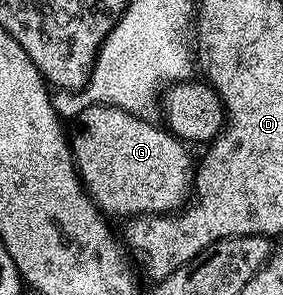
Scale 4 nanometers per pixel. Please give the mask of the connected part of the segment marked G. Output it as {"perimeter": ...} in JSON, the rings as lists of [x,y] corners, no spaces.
{"perimeter":[[[88,105],[71,122],[72,160],[76,163],[76,172],[80,175],[80,182],[83,183],[84,190],[92,196],[92,202],[100,208],[101,213],[111,215],[113,218],[115,218],[114,216],[124,217],[123,219],[131,218],[133,215],[167,215],[177,212],[189,200],[194,189],[194,160],[192,161],[191,155],[188,154],[190,152],[189,146],[181,141],[179,137],[175,137],[173,133],[169,133],[167,128],[160,126],[159,129],[158,126],[152,124],[156,123],[143,117],[135,117],[132,113],[113,105]]]}

